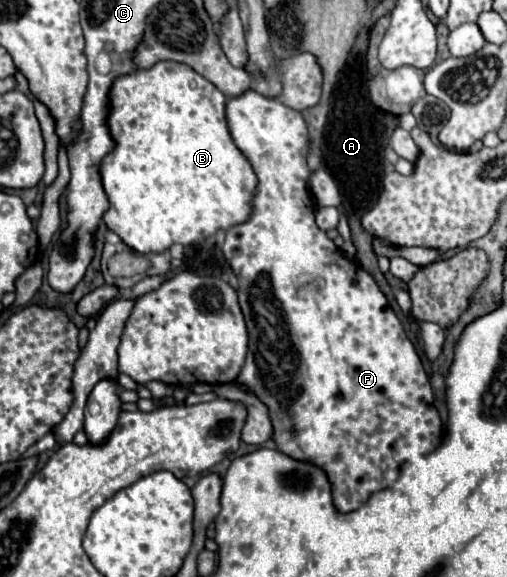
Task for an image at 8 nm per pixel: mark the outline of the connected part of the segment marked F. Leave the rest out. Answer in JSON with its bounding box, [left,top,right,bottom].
[221,89,443,513]

